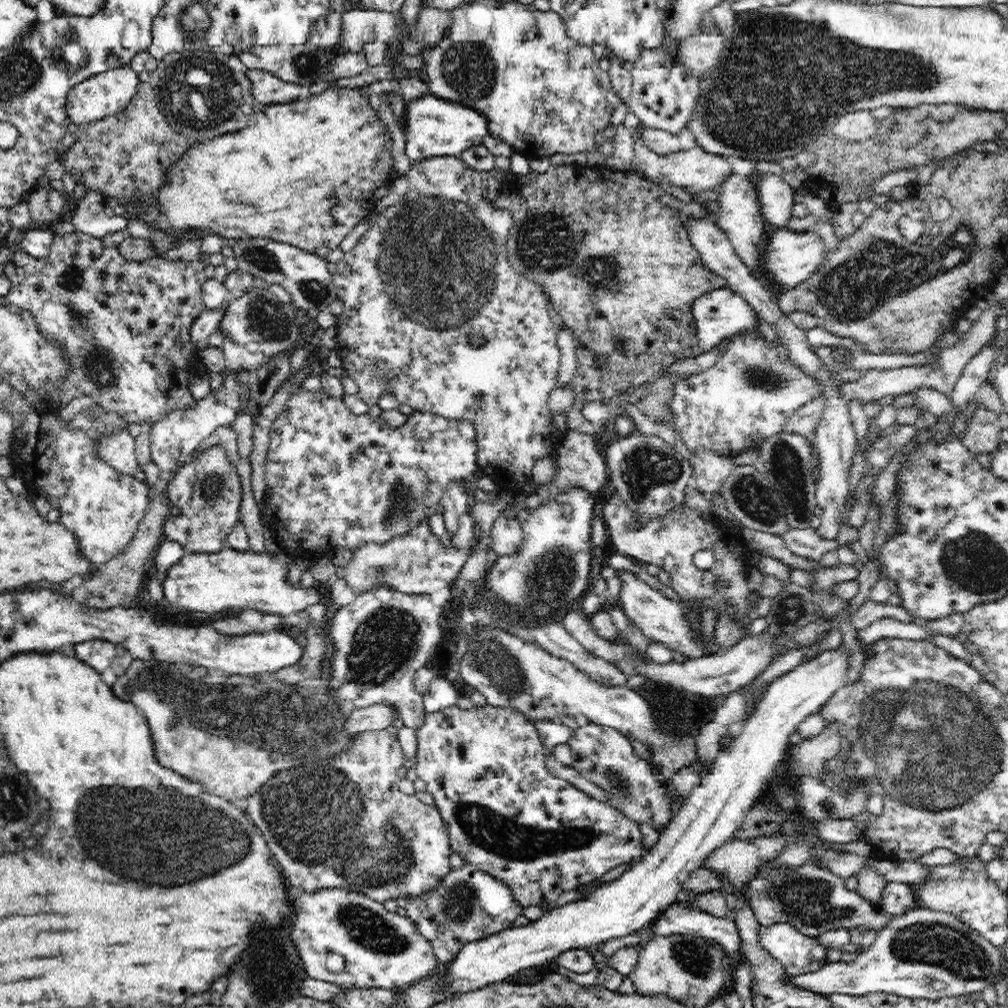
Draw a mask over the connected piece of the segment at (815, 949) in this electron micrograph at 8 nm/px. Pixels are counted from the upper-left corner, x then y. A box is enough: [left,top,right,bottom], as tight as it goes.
[758,925,828,975]

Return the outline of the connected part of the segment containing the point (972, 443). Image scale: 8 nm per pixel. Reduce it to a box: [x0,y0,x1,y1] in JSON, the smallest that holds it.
[960,406,1001,454]

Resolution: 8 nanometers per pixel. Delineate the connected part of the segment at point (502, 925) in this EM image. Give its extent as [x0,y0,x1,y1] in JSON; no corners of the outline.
[406,863,524,964]

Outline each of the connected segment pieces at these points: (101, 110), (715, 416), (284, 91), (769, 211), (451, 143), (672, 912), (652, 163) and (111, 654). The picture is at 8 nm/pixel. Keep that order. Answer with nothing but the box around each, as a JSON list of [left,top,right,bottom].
[[66,64,141,125],[664,334,823,458],[246,69,300,105],[756,172,795,228],[402,94,489,163],[646,901,742,965],[632,126,732,196],[73,638,118,673]]

